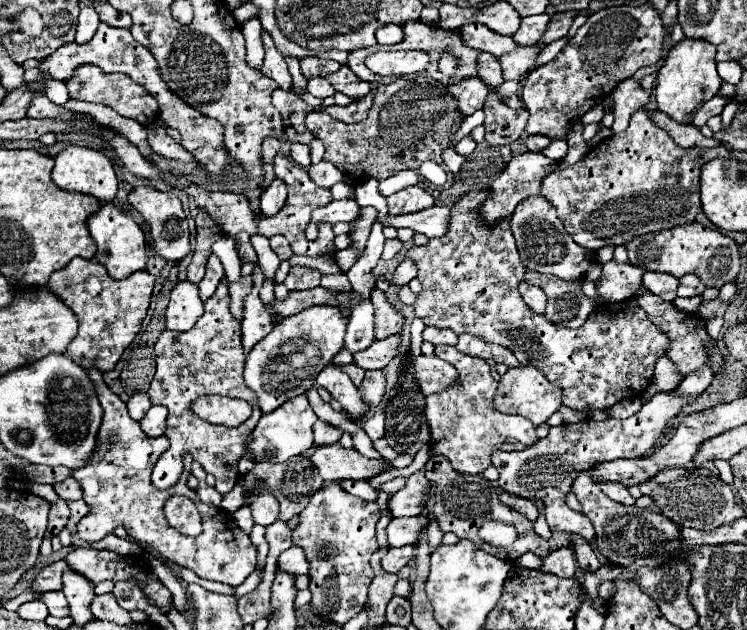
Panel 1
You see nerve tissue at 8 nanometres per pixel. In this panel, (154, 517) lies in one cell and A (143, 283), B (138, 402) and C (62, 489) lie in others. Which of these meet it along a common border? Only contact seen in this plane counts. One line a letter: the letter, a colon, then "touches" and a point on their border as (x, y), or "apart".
A: touches (96, 369)
B: touches (129, 413)
C: touches (79, 485)

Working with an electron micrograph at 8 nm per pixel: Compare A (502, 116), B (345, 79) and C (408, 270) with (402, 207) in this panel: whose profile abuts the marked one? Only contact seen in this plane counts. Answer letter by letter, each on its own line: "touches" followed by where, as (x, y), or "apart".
A: apart
B: apart
C: apart

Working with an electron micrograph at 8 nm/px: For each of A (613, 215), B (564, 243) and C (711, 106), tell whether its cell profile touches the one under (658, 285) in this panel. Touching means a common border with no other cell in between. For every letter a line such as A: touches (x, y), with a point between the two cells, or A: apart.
A: apart
B: apart
C: apart

